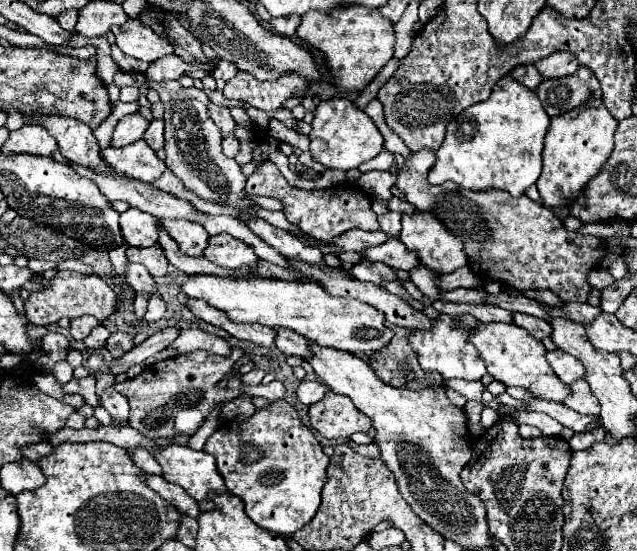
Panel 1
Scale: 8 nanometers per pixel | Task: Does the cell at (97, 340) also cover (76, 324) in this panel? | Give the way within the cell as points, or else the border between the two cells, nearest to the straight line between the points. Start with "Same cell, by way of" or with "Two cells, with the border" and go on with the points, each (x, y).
Two cells, with the border (83, 340), (85, 340), (91, 334), (91, 331), (95, 327), (98, 327), (101, 323)

